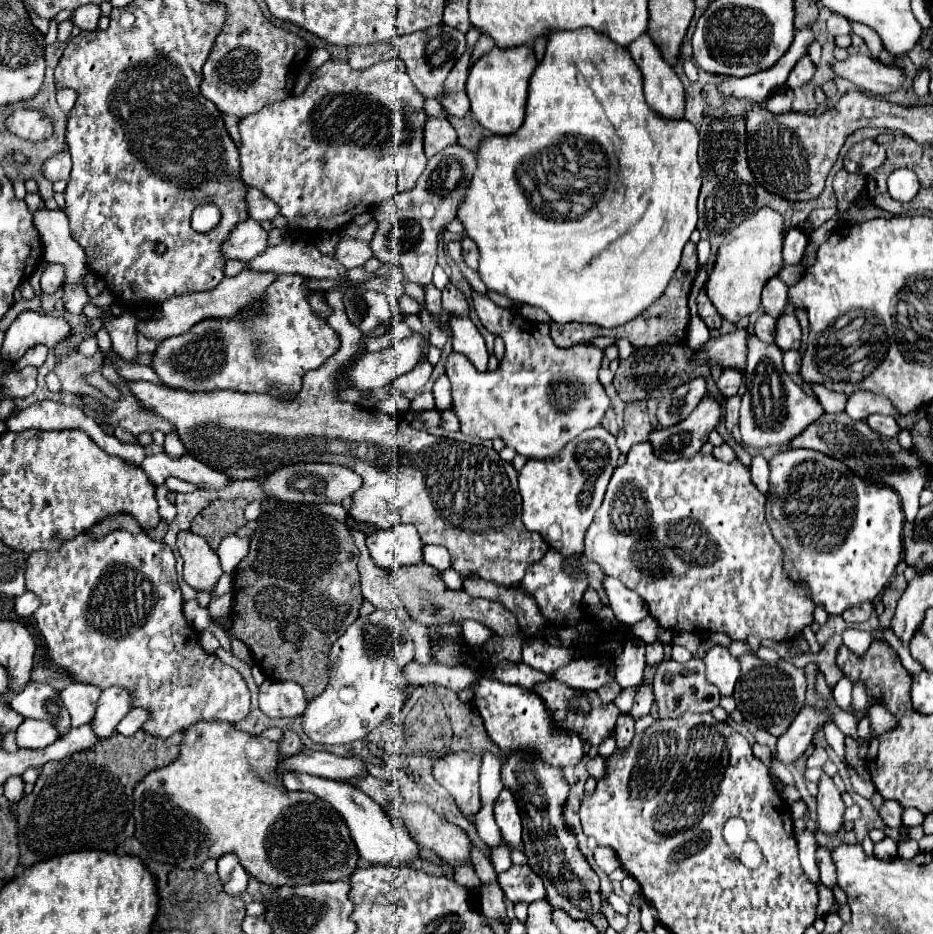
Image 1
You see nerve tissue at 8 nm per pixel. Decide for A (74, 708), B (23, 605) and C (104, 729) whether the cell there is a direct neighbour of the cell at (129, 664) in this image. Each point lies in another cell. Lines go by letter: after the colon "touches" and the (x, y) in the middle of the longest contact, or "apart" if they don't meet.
A: touches (87, 683)
B: touches (37, 599)
C: touches (121, 687)

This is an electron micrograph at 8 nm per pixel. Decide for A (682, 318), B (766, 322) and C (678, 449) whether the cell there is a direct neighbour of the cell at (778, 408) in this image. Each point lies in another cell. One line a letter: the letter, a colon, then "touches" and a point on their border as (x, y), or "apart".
A: apart
B: touches (761, 340)
C: apart

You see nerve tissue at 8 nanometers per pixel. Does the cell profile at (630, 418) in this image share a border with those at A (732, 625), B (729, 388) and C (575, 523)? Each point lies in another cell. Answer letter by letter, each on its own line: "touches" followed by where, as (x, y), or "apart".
A: touches (635, 444)
B: apart
C: touches (617, 444)

